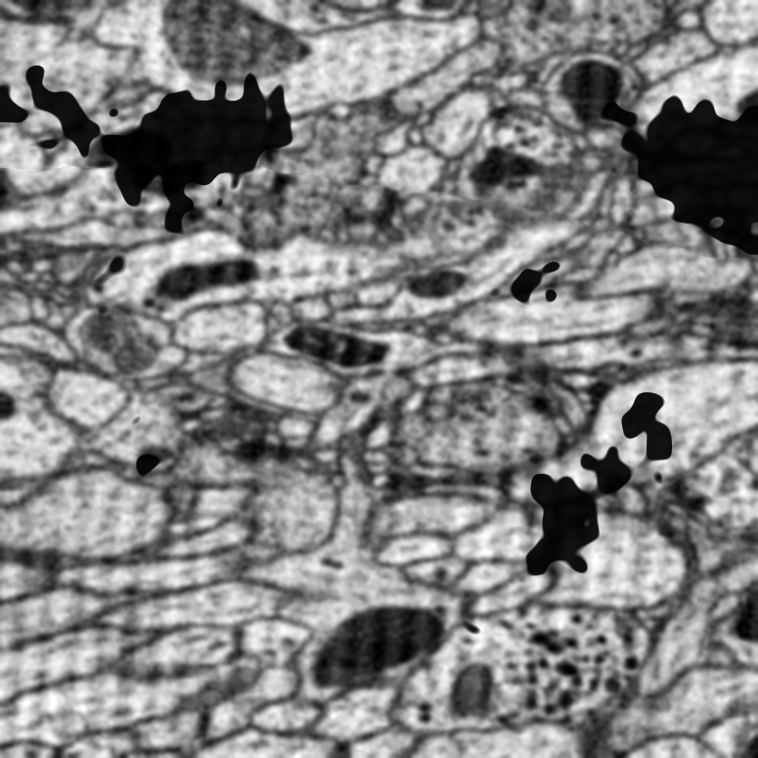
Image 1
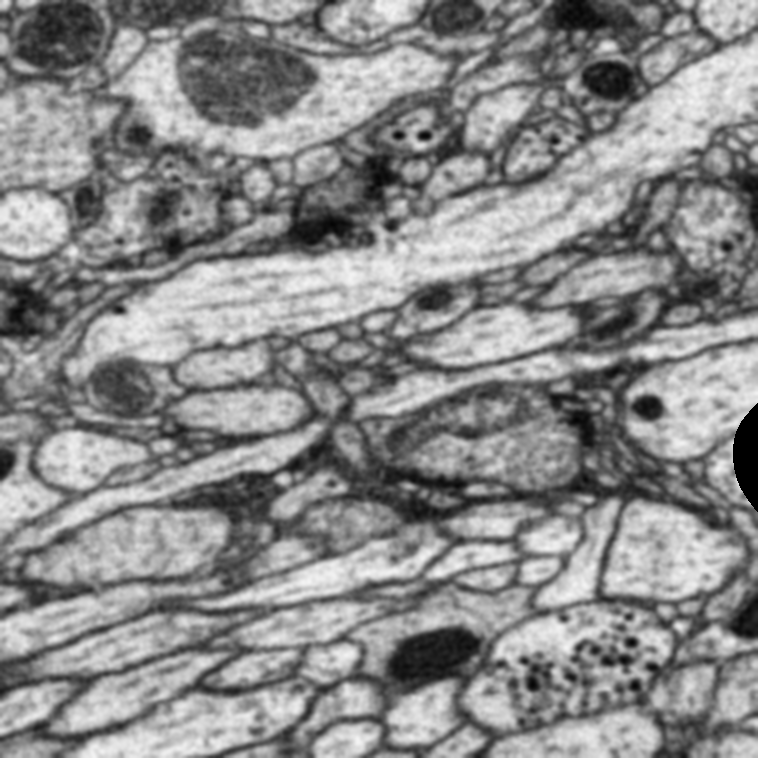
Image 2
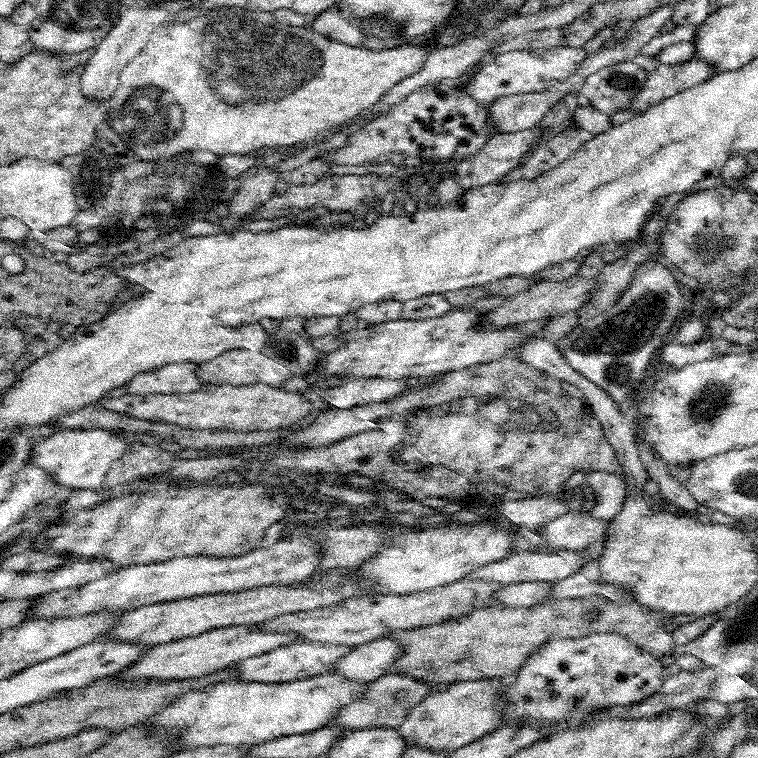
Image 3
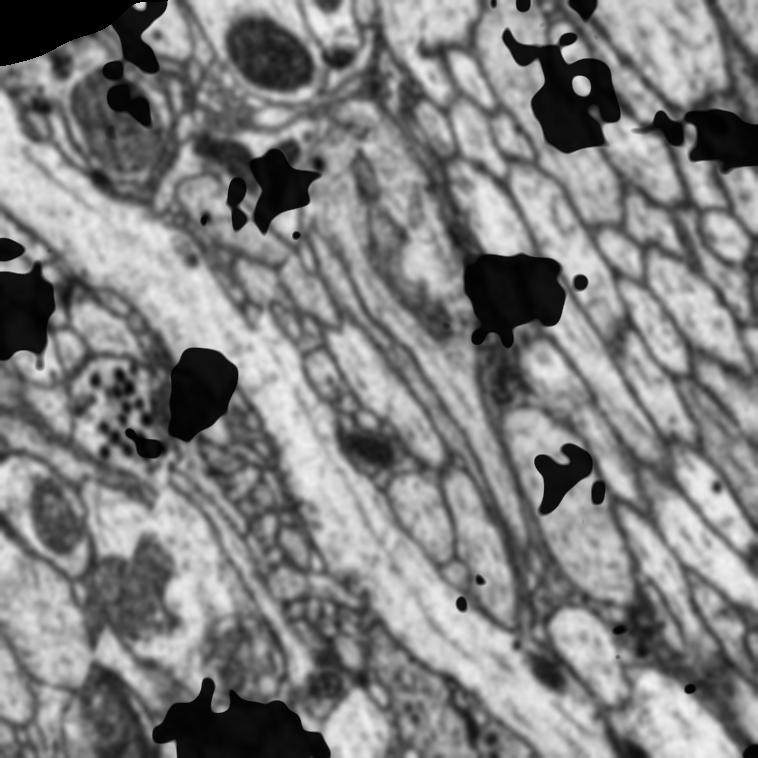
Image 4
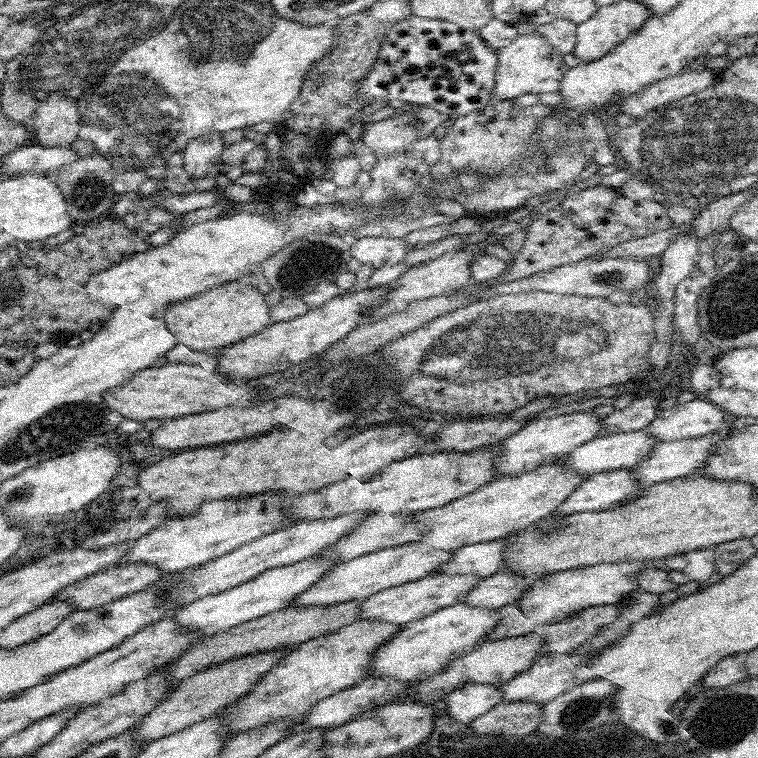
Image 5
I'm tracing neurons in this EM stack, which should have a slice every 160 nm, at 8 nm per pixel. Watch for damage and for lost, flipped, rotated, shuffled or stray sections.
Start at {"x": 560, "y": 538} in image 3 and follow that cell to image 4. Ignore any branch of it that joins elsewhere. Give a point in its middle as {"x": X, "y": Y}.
{"x": 434, "y": 77}

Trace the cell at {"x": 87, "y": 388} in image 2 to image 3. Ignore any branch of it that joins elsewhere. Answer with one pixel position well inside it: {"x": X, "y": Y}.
{"x": 177, "y": 378}

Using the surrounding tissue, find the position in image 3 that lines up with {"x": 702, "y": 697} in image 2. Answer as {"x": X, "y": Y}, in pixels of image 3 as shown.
{"x": 700, "y": 733}

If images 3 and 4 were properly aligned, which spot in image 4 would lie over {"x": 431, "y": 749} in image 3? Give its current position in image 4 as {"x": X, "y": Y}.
{"x": 707, "y": 199}

